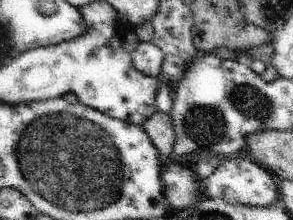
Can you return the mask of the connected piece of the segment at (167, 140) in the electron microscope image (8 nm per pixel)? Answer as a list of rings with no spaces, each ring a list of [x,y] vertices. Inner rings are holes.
[[[156,111],[141,125],[148,134],[152,145],[162,159],[168,159],[171,156],[172,149],[176,145],[176,138],[173,128],[172,119],[169,113]]]

